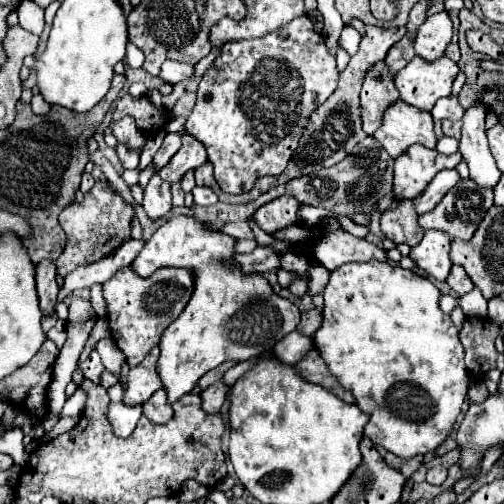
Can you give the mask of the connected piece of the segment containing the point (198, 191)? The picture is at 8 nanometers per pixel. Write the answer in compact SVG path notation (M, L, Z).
M195 187L191 193L197 205L215 205L219 201L217 195L209 187Z

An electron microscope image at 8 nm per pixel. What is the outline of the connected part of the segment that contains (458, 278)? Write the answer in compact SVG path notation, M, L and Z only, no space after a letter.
M453 265L453 269L451 269L451 273L449 273L449 277L447 277L447 283L449 283L449 287L457 293L457 295L465 295L465 293L469 293L475 285L471 283L471 279L467 279L467 273L463 271L463 267L459 267L459 265Z

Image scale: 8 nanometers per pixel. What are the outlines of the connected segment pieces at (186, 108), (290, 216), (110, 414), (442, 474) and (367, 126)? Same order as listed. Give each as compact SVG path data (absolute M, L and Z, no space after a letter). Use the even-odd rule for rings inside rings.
M185 91L185 93L183 93L183 97L181 97L181 99L175 103L173 113L175 113L175 115L183 115L183 117L187 117L187 115L191 113L193 105L195 105L195 93Z
M281 195L263 207L259 207L253 215L257 225L265 233L275 233L279 229L285 229L297 221L297 211L299 211L299 201L291 195Z
M110 402L106 415L109 423L111 423L113 435L125 439L133 433L133 429L141 417L141 407Z
M441 465L427 471L427 483L431 483L431 485L443 485L445 479L447 479L447 469Z
M379 61L363 81L361 89L361 123L365 133L375 133L383 123L383 113L399 99L385 61Z

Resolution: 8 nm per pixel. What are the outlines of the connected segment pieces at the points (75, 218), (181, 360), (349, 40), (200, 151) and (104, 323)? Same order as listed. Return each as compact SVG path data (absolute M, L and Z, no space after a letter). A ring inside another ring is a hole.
M107 181L95 183L89 193L85 193L85 199L81 203L69 205L65 211L59 215L59 223L67 235L67 245L59 259L55 261L57 273L65 277L79 265L89 265L95 263L103 257L107 257L111 251L115 251L123 239L131 235L131 221L133 221L135 209L131 203L125 203L123 197L111 189Z
M175 215L153 233L153 237L143 245L143 249L137 253L137 257L131 263L133 271L143 277L153 275L161 267L189 267L195 273L195 291L193 291L191 301L187 303L183 313L163 331L161 341L159 341L161 355L157 359L157 373L161 375L163 389L167 391L169 403L175 403L183 395L191 393L193 387L197 385L197 381L207 371L221 365L223 361L229 361L229 359L247 361L251 357L261 355L263 351L273 349L273 345L277 341L281 341L285 335L295 331L295 327L301 319L301 311L291 301L275 295L271 285L267 283L267 279L263 279L261 275L255 275L255 273L241 275L241 271L237 267L223 265L223 259L229 259L235 255L233 245L235 245L233 237L223 235L219 231L207 231L203 227L203 223L195 221L193 217Z
M343 27L341 31L341 37L339 37L339 43L345 47L347 55L355 55L357 53L357 47L359 47L359 41L361 41L361 35L359 31L355 31L353 27Z
M183 135L183 145L181 149L173 155L173 159L169 161L169 165L165 165L159 175L161 179L165 179L167 183L177 183L181 181L181 177L187 173L187 171L193 171L197 169L199 165L203 165L207 161L207 151L205 147L193 139L191 135Z
M107 317L97 319L97 325L94 325L91 331L91 337L89 337L87 345L85 345L85 351L81 353L81 361L85 361L85 359L89 357L89 353L91 353L91 351L93 351L93 347L97 345L97 341L99 341L99 339L103 339L103 337L111 337Z

